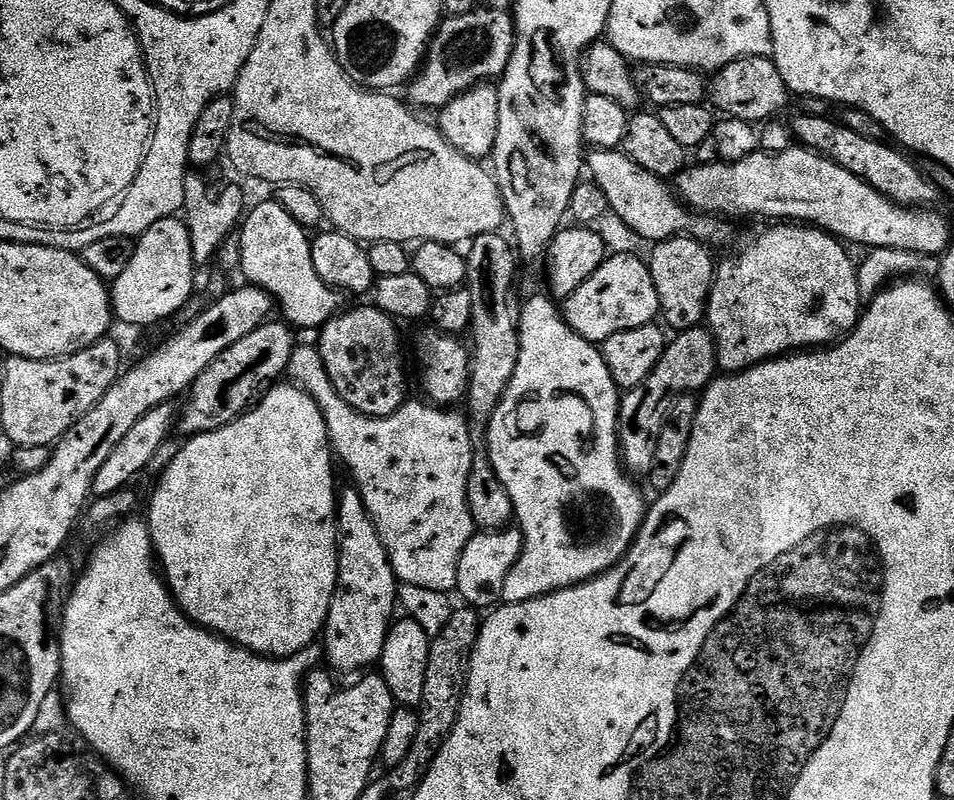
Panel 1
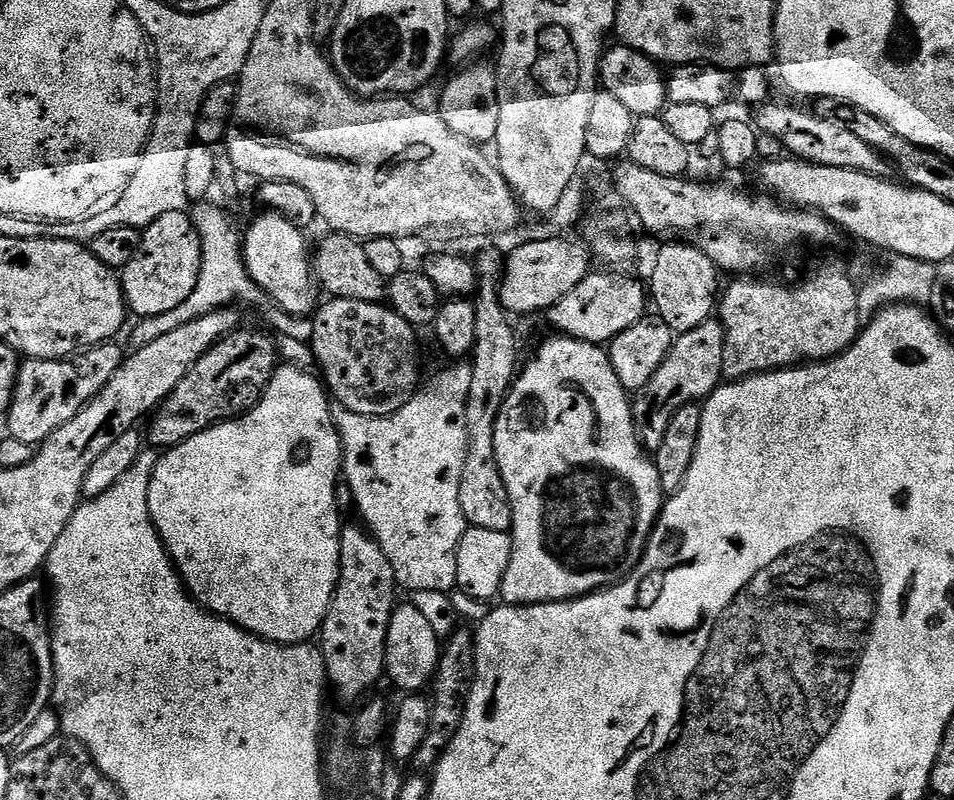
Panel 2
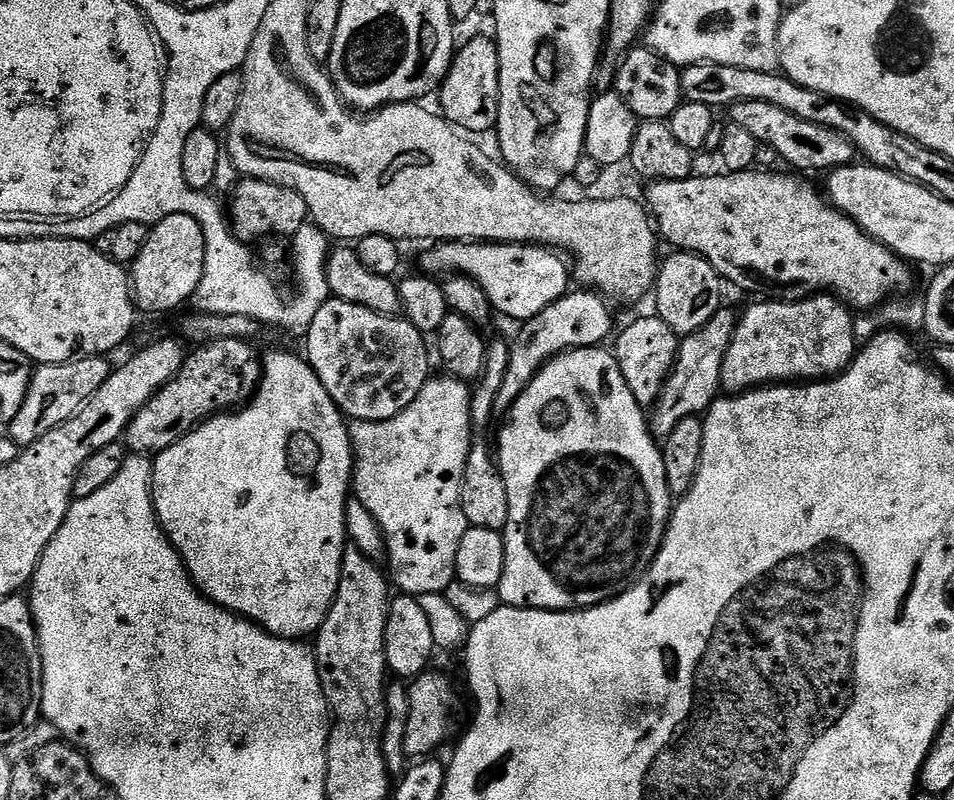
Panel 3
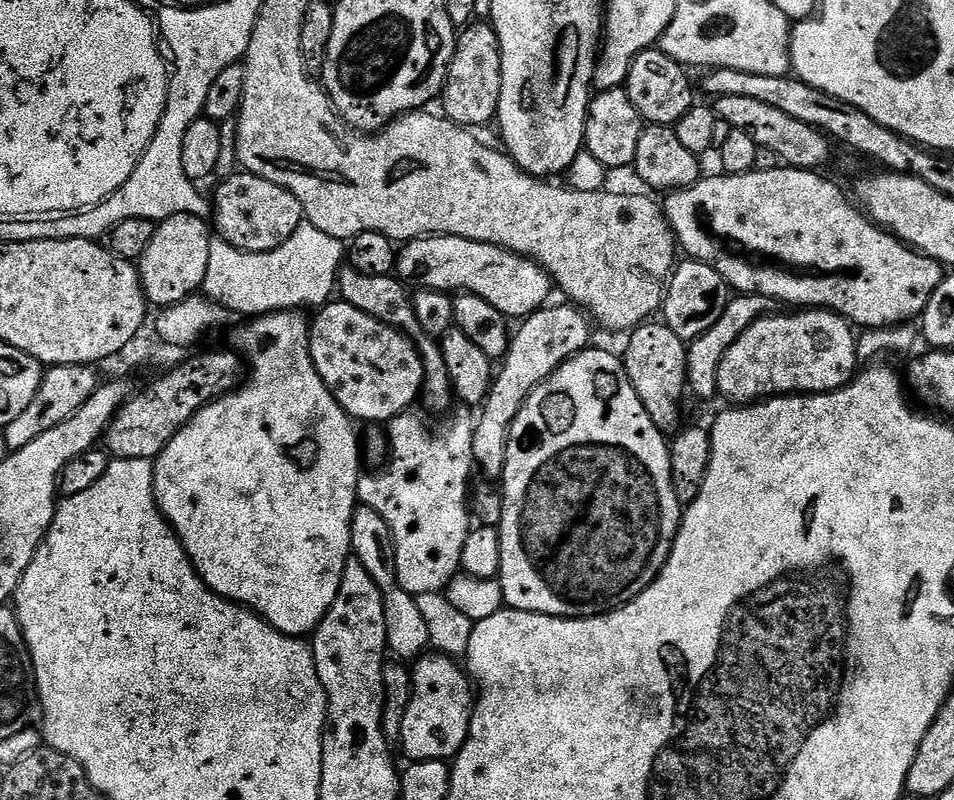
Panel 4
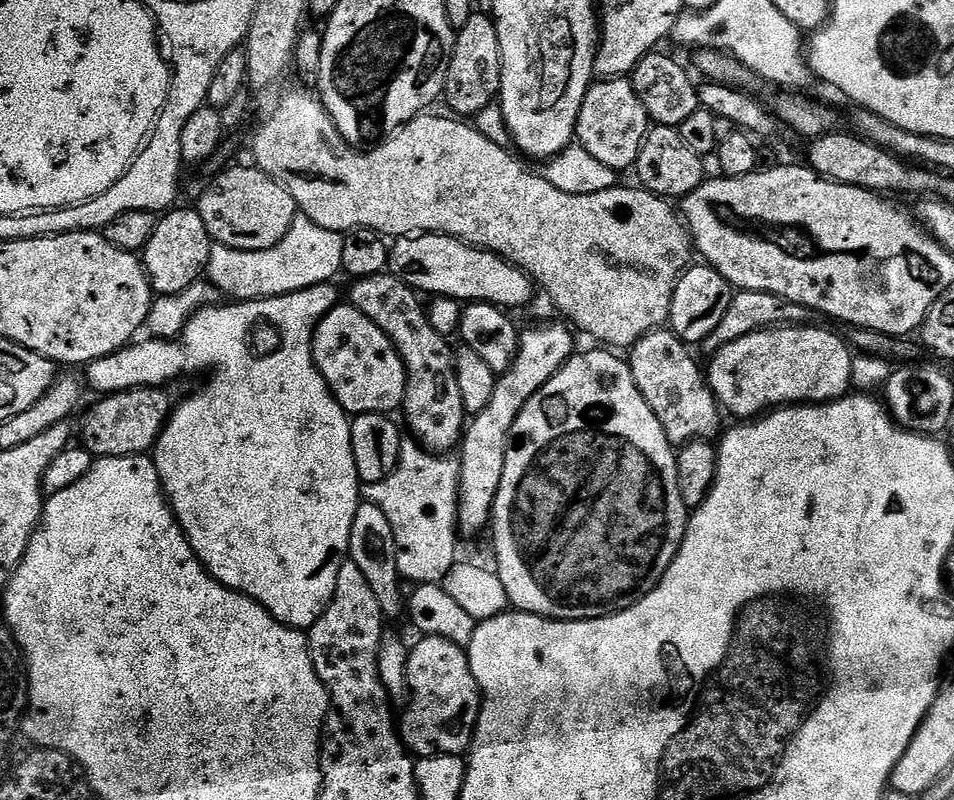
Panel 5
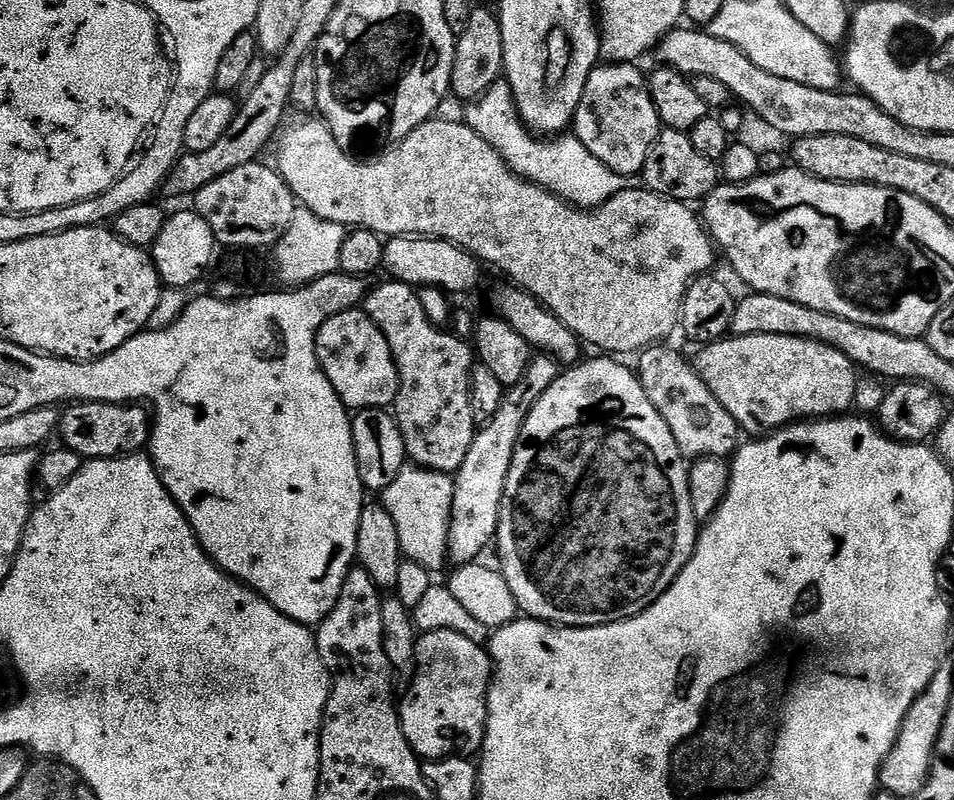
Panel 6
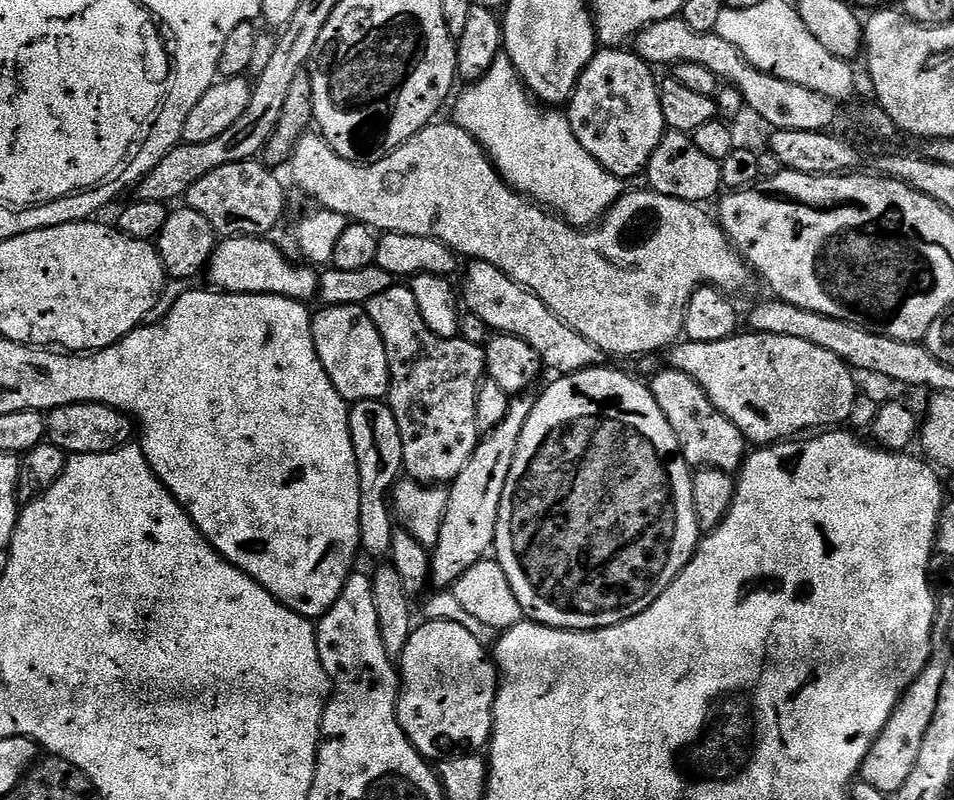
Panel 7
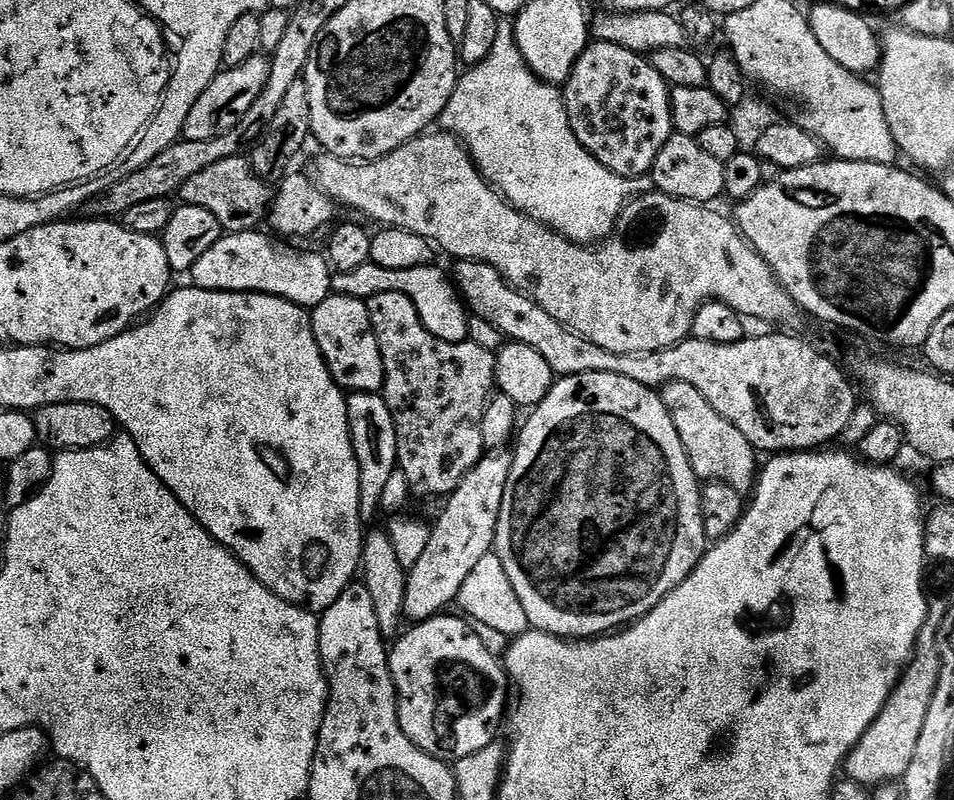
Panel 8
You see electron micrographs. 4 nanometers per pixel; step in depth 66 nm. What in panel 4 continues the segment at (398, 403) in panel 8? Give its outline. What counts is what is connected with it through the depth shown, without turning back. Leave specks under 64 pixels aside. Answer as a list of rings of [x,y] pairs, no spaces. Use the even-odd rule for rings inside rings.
[[[350,266],[340,269],[339,299],[354,305],[358,310],[362,310],[374,318],[378,318],[378,322],[382,322],[391,328],[397,328],[398,331],[403,332],[404,335],[409,336],[414,341],[416,349],[420,351],[422,366],[424,367],[422,404],[425,404],[432,412],[445,411],[444,413],[447,413],[453,407],[454,393],[448,367],[446,366],[446,358],[442,354],[439,343],[433,337],[424,335],[422,326],[418,322],[418,314],[414,314],[413,297],[410,292],[408,296],[407,291],[409,292],[409,289],[395,275],[362,274],[354,271]]]

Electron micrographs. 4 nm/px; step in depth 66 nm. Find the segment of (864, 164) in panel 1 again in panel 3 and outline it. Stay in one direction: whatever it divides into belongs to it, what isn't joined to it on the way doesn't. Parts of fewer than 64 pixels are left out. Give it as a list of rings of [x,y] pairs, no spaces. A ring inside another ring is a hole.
[[[738,102],[732,105],[730,115],[732,115],[730,117],[731,123],[742,126],[742,130],[747,130],[748,133],[754,134],[754,138],[761,145],[774,146],[774,150],[778,150],[781,161],[785,165],[788,163],[792,167],[789,169],[795,170],[797,173],[821,172],[821,174],[824,174],[829,170],[842,168],[853,163],[854,149],[852,143],[842,134],[838,134],[838,130],[830,130],[826,126],[806,122],[803,118],[794,118],[794,114],[786,114],[786,110],[782,110],[778,106],[770,106],[770,102]]]

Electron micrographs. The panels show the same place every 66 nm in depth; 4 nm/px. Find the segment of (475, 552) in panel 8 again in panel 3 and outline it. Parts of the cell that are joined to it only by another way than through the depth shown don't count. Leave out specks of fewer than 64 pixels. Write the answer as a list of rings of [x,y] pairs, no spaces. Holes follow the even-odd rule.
[[[592,290],[569,291],[567,296],[558,302],[546,306],[542,314],[523,321],[519,325],[520,333],[516,341],[511,341],[510,366],[506,368],[506,379],[502,382],[502,391],[498,394],[497,409],[507,410],[530,386],[532,379],[539,374],[541,368],[562,352],[570,352],[574,348],[595,348],[603,345],[604,339],[612,332],[612,312],[609,301],[603,295]]]

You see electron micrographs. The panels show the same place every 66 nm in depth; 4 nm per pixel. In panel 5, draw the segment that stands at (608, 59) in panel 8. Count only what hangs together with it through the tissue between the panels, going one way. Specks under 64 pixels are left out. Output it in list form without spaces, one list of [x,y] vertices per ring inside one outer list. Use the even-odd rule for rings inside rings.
[[[597,79],[588,87],[588,93],[582,102],[575,139],[579,147],[598,158],[602,166],[613,168],[620,174],[623,173],[623,168],[635,169],[636,159],[642,150],[644,139],[648,136],[649,127],[648,110],[643,105],[640,95],[636,93],[631,79]]]

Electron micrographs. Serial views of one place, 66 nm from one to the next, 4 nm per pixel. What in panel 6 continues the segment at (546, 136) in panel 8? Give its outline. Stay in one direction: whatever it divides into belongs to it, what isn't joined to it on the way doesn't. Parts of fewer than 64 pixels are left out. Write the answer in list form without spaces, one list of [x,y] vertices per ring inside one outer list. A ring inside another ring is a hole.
[[[498,82],[486,95],[467,105],[466,123],[471,126],[510,166],[510,170],[523,180],[561,196],[567,204],[581,210],[597,208],[623,192],[625,177],[619,176],[610,166],[598,162],[574,134],[560,134],[555,138],[541,138],[533,134],[516,110],[516,99],[507,82]]]

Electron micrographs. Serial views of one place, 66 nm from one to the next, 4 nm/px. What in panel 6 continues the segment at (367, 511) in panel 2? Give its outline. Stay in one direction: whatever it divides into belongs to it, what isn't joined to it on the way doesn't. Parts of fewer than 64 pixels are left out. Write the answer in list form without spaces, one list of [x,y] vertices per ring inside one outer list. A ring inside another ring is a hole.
[[[405,466],[398,478],[382,492],[382,505],[394,520],[403,557],[430,570],[448,560],[448,535],[452,529],[452,507],[456,481],[447,472]]]

